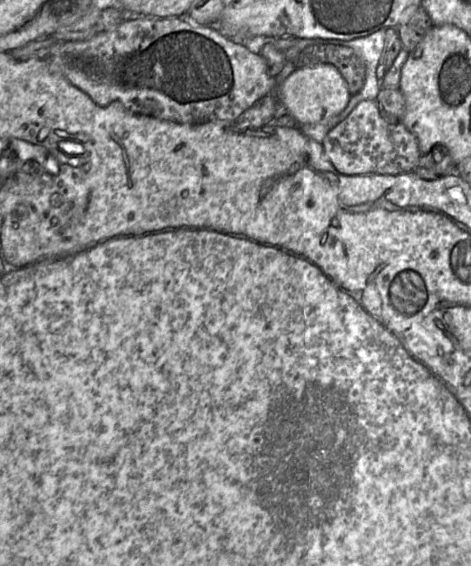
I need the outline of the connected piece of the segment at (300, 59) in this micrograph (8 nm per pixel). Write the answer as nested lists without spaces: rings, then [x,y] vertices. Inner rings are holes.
[[[296,38],[296,42],[284,52],[284,56],[296,68],[332,64],[344,78],[351,95],[358,93],[364,86],[366,67],[352,48],[334,45],[325,42],[325,39]]]

